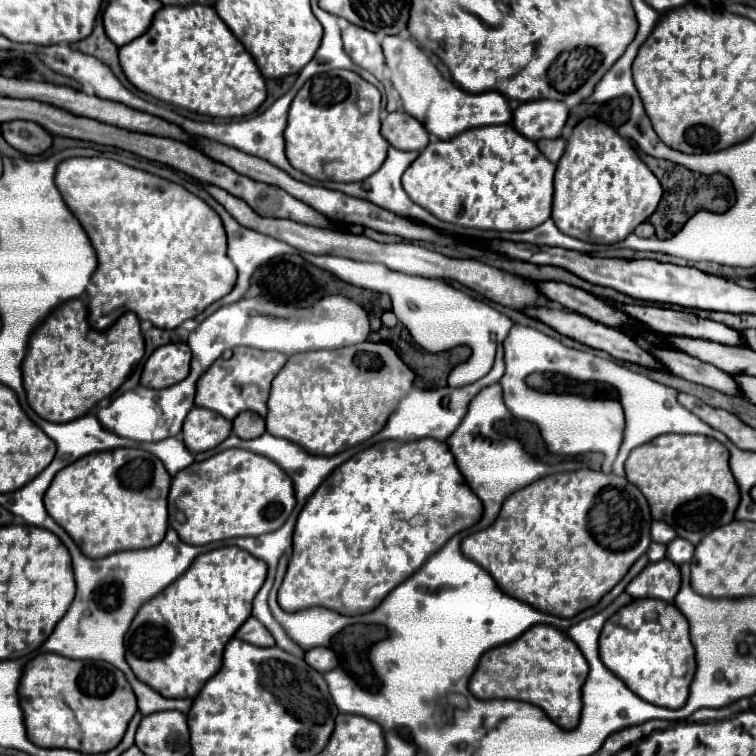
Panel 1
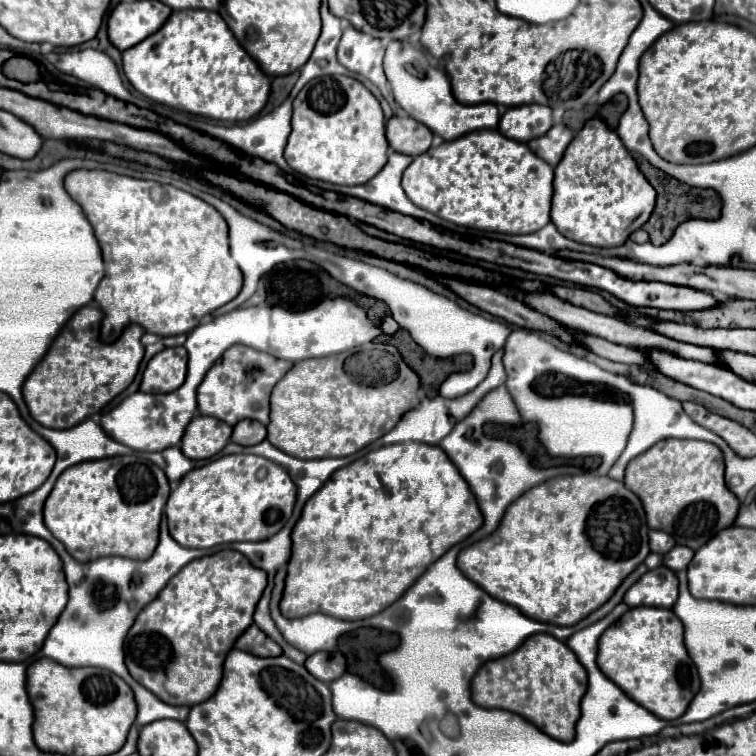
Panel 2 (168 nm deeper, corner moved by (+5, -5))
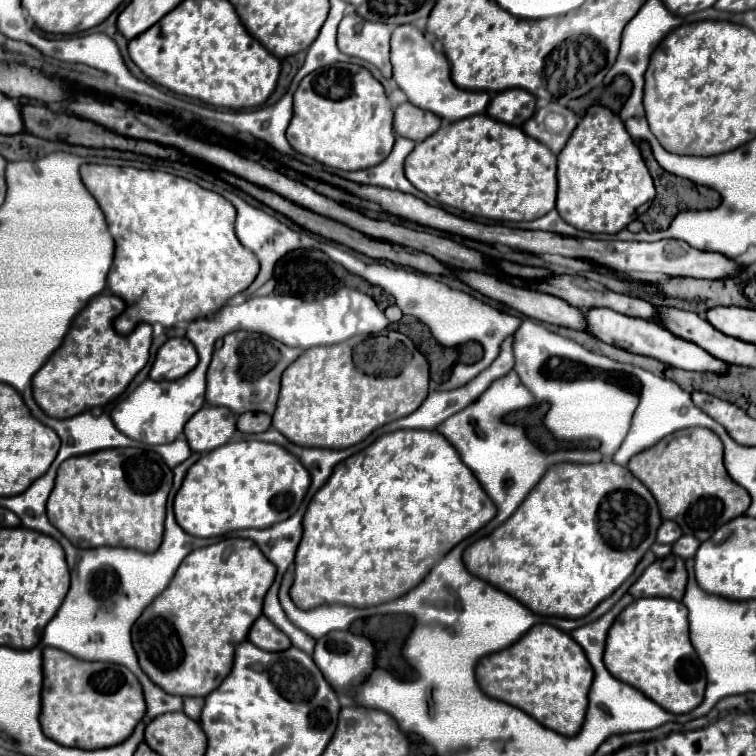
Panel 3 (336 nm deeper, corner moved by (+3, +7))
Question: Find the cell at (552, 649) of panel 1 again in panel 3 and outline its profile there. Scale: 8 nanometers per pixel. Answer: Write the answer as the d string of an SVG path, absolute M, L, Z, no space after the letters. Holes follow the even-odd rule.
M550 624L532 626L516 644L484 656L476 666L476 680L484 694L524 710L542 726L564 736L574 736L584 722L592 678L594 670L584 650L570 634Z

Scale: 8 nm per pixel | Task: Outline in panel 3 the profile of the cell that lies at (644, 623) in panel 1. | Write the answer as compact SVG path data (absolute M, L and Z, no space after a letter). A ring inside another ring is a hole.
M640 598L624 608L608 630L604 664L612 676L638 688L672 714L694 710L706 688L706 672L688 638L688 610L672 598Z

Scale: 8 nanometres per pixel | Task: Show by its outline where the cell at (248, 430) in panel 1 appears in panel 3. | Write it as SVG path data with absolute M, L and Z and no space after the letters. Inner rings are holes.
M246 412L238 418L238 430L244 434L258 434L266 432L272 424L272 418L262 412Z

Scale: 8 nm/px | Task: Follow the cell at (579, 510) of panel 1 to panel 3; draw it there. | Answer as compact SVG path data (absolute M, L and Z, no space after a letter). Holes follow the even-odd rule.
M612 460L596 464L560 462L548 468L542 480L502 526L470 544L462 560L474 576L516 596L516 600L536 614L580 618L592 612L634 572L640 558L654 544L660 522L662 518L654 496L626 466L618 466Z

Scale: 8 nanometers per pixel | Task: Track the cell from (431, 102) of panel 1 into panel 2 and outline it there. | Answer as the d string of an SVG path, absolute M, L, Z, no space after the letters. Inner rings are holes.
M396 40L388 44L386 56L384 56L384 72L392 86L392 94L396 102L408 112L408 116L422 122L424 126L428 126L434 134L442 136L444 140L454 140L472 130L498 126L500 114L494 104L474 104L474 106L460 104L450 92L448 76L442 70L430 66L424 52L416 50L408 42Z

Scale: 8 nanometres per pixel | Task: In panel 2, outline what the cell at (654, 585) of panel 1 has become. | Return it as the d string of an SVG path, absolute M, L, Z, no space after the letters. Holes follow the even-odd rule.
M666 566L646 572L624 596L624 602L630 608L636 606L672 608L676 600L678 600L678 578Z

